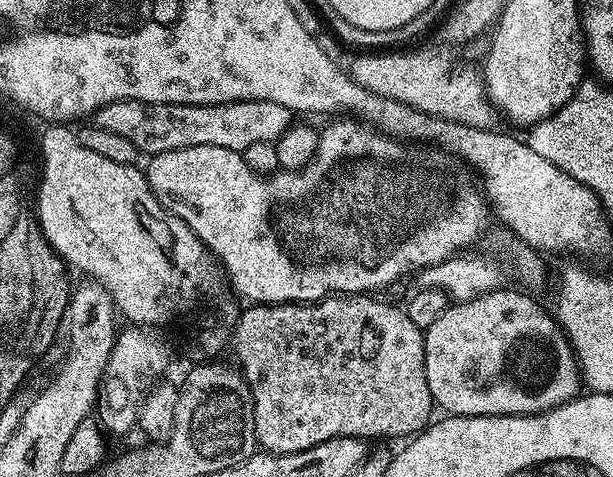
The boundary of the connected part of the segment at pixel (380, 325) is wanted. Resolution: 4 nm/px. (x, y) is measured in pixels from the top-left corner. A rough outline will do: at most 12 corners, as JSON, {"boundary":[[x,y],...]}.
{"boundary":[[368,294],[230,334],[261,451],[433,421],[424,331]]}

